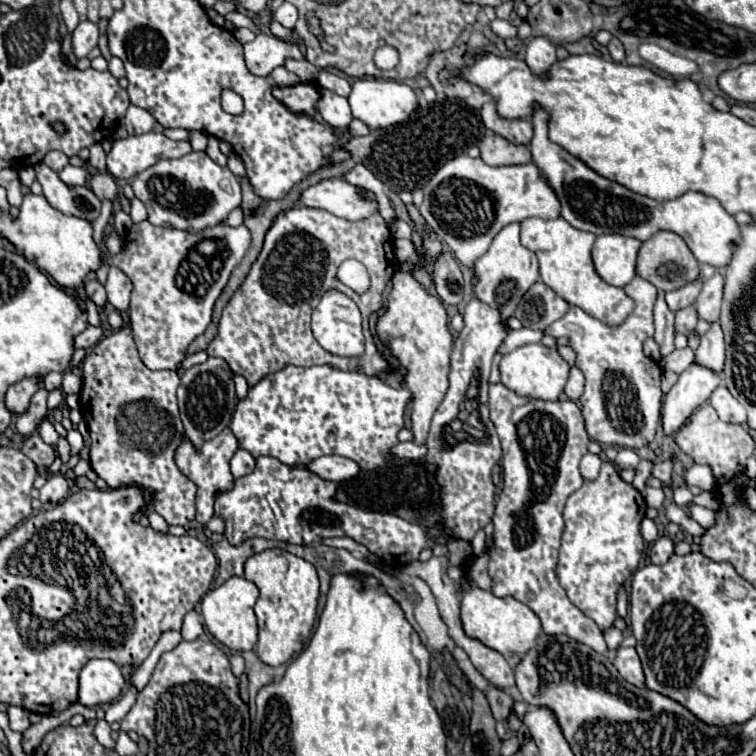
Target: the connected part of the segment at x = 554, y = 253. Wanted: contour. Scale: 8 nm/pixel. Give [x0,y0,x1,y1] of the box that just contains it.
[521,218,635,326]

